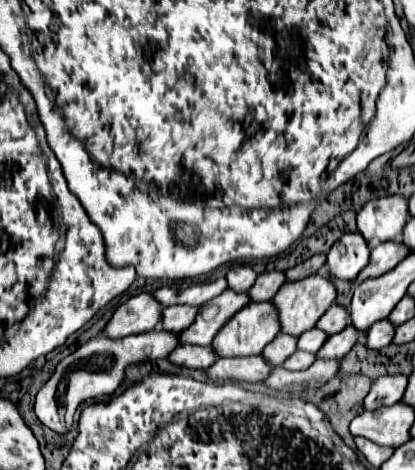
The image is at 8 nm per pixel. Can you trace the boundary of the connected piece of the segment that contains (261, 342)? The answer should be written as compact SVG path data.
M252 302L216 334L212 348L218 356L254 356L280 334L278 310L272 302Z

